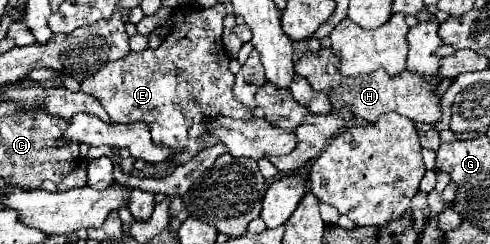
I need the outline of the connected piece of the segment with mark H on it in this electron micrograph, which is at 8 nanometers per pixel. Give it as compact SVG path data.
M321 49L319 57L313 57L311 53L307 53L305 57L301 57L299 63L295 63L295 69L299 75L303 75L309 81L313 91L327 93L331 107L335 111L349 109L357 117L369 123L375 123L381 115L391 113L391 111L403 117L409 117L411 121L421 121L421 123L431 123L431 125L441 121L441 97L435 95L435 89L441 83L439 77L429 77L427 81L425 77L419 77L417 73L411 73L411 71L403 71L391 77L385 69L377 69L367 75L345 79L339 73L339 59L333 55L331 49Z

